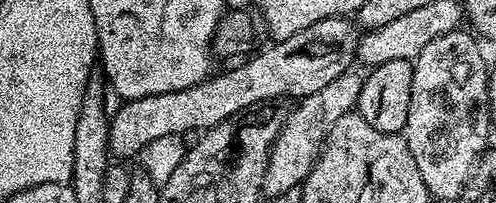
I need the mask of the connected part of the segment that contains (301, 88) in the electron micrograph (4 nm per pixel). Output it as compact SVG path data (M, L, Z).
M344 17L322 19L312 26L307 26L289 38L272 43L263 52L250 55L245 63L218 75L213 74L197 86L187 87L185 90L170 91L169 94L149 95L145 98L124 101L116 113L110 115L109 132L115 132L115 148L108 148L108 153L117 160L136 157L144 146L155 138L173 134L186 134L189 130L206 131L213 125L220 124L227 117L235 116L247 108L271 102L275 98L293 98L300 100L331 83L335 78L346 73L354 63L358 53L358 29L354 23Z

